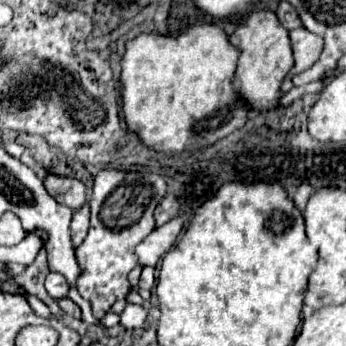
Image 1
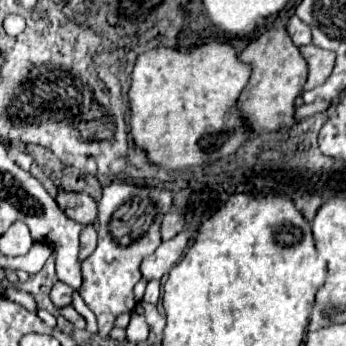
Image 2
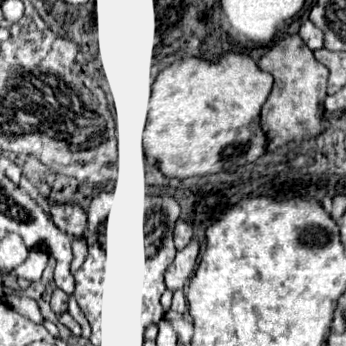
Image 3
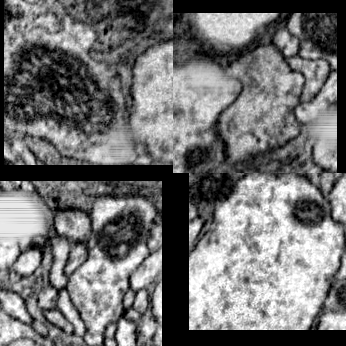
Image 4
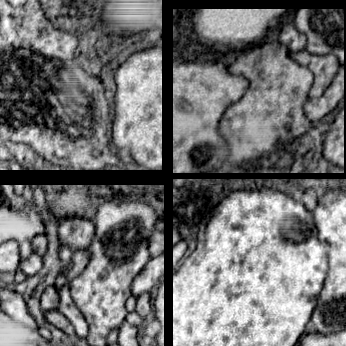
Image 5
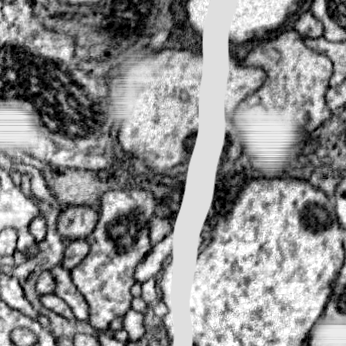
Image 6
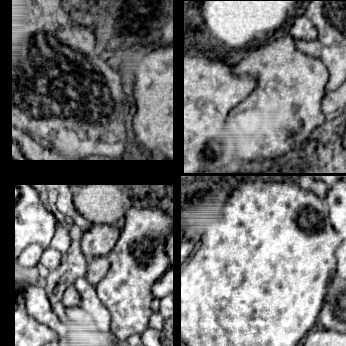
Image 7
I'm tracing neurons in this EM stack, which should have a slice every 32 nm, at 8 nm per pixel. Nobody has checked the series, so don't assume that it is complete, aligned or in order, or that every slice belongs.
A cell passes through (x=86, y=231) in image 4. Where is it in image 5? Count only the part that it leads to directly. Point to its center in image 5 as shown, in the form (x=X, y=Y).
(x=78, y=233)

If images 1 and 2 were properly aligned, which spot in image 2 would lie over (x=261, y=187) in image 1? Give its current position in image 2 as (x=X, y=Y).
(x=269, y=203)

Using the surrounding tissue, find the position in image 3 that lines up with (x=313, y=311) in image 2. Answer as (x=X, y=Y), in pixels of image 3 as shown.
(x=335, y=315)

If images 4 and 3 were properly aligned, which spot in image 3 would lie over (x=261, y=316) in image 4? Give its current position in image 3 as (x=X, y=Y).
(x=269, y=338)

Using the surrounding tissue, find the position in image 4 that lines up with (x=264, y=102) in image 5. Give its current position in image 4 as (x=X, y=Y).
(x=256, y=106)

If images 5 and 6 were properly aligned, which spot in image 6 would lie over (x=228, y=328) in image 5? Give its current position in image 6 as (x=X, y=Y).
(x=243, y=319)

